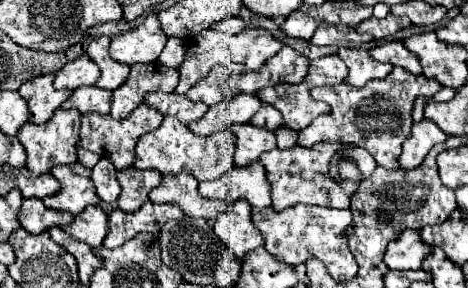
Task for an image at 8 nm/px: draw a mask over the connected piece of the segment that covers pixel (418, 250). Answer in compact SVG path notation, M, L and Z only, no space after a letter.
M404 230L398 240L390 242L384 254L384 262L390 270L420 270L422 260L430 254L416 230Z

